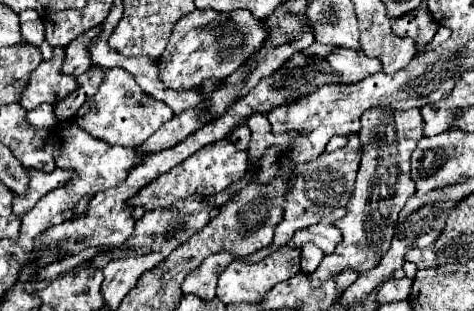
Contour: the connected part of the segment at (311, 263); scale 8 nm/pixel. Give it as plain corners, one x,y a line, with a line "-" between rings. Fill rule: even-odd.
307,245
307,247
301,247
301,269
305,273
311,273
317,269
317,265
321,263
323,259
323,253
319,251
319,247
315,245

